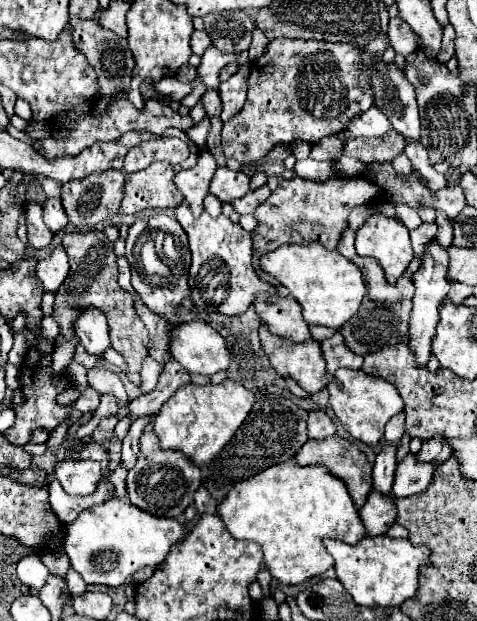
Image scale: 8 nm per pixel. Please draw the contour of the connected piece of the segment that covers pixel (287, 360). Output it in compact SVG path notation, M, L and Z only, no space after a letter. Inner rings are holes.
M260 324L258 336L260 336L260 344L262 344L264 352L268 354L270 362L272 362L272 368L282 376L294 378L308 394L314 394L314 392L322 390L326 384L336 380L334 376L326 372L326 362L324 362L324 356L320 352L320 342L308 340L304 344L298 344L298 342L292 342L288 338L274 336L266 324Z

